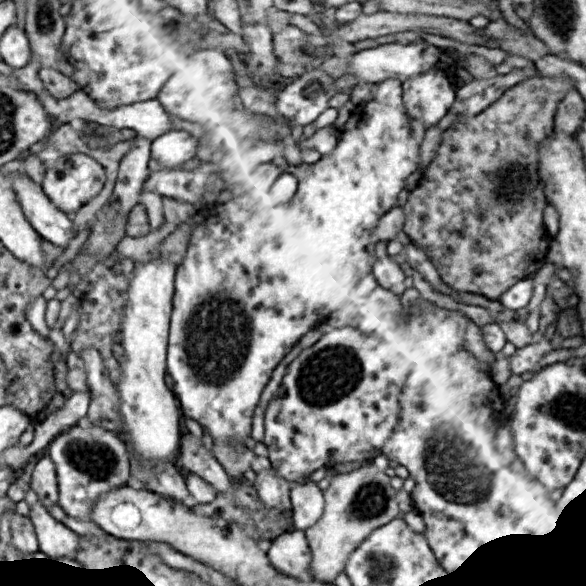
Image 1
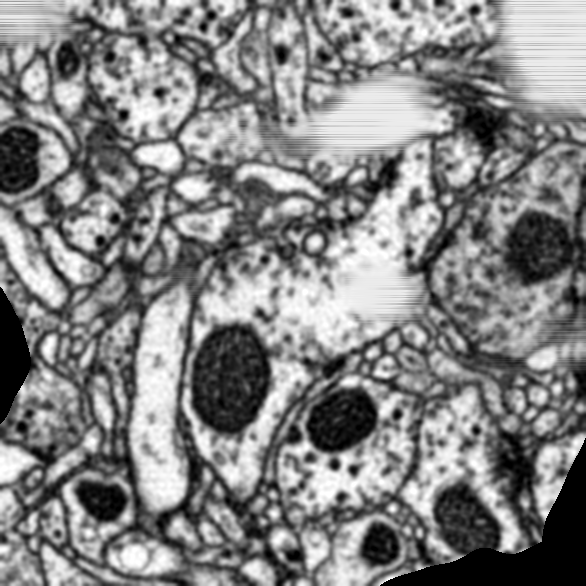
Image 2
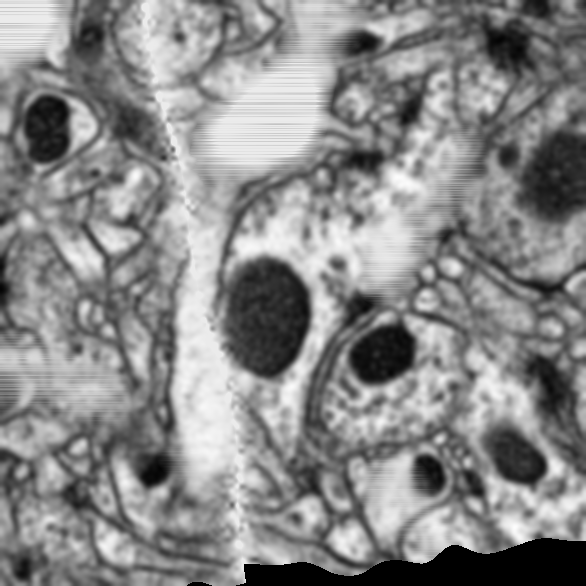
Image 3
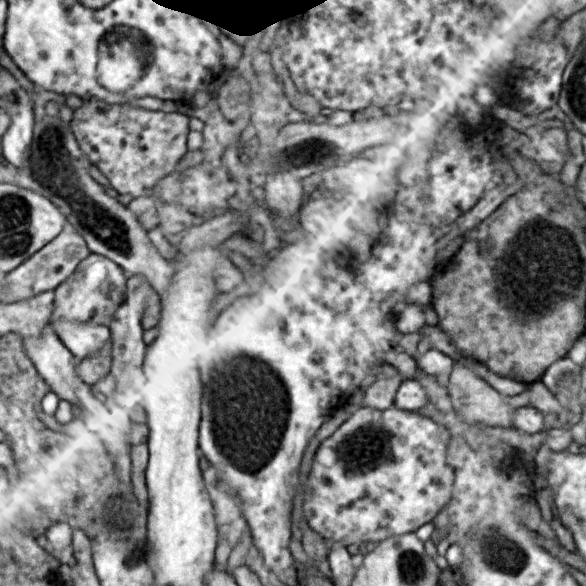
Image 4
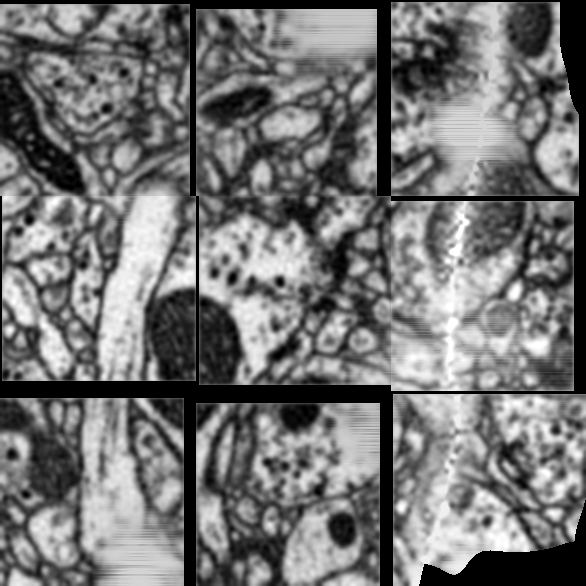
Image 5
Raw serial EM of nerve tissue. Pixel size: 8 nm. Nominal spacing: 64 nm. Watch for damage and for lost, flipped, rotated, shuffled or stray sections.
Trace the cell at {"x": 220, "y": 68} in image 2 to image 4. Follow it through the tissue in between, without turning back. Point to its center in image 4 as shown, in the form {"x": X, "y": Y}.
{"x": 217, "y": 133}

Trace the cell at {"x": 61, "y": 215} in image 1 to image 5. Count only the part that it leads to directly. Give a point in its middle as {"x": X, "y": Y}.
{"x": 45, "y": 272}

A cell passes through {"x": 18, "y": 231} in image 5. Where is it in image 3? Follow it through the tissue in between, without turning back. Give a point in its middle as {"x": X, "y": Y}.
{"x": 121, "y": 199}

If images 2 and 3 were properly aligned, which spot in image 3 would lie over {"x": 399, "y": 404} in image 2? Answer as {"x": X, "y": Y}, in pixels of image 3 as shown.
{"x": 438, "y": 336}

